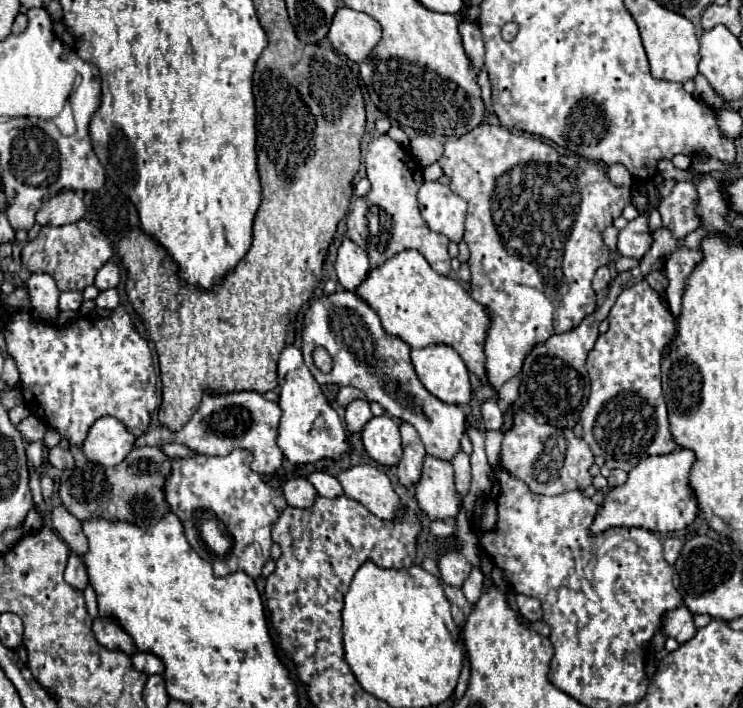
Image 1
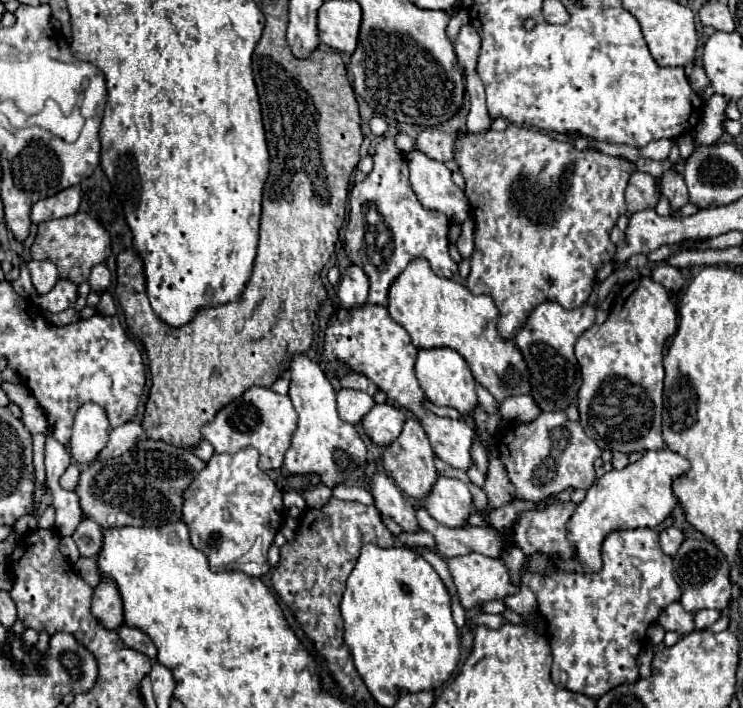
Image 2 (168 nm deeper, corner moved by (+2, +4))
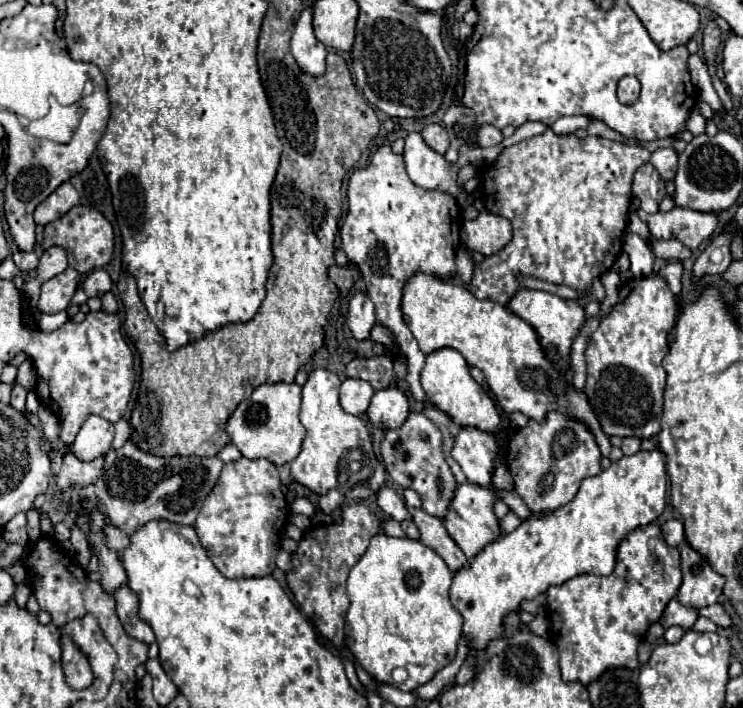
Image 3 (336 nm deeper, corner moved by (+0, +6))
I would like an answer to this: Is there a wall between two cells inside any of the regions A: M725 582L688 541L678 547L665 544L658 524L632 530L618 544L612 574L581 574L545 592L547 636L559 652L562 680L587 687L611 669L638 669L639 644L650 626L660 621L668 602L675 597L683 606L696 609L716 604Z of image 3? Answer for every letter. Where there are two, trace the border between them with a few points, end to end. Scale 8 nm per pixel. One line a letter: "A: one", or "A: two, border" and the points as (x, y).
A: two, border (678, 547), (680, 556), (679, 568), (682, 578), (676, 596)

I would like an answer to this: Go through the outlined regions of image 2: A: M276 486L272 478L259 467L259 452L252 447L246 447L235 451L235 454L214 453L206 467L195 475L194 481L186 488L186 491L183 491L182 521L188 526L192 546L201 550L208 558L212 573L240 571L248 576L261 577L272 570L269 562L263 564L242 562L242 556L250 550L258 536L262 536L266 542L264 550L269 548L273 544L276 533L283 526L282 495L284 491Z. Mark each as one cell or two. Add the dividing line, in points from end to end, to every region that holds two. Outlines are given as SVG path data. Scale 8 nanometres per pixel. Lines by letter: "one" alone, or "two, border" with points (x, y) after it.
A: one

